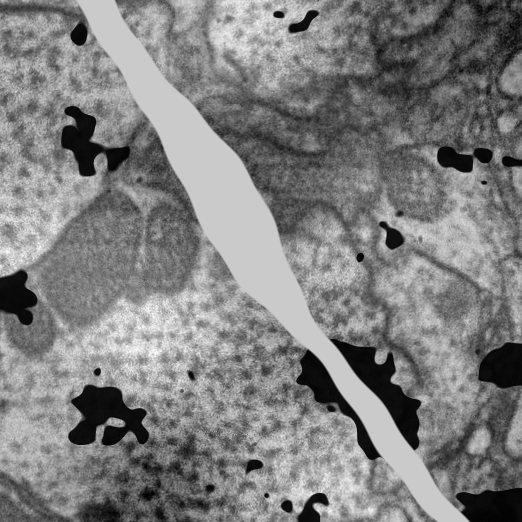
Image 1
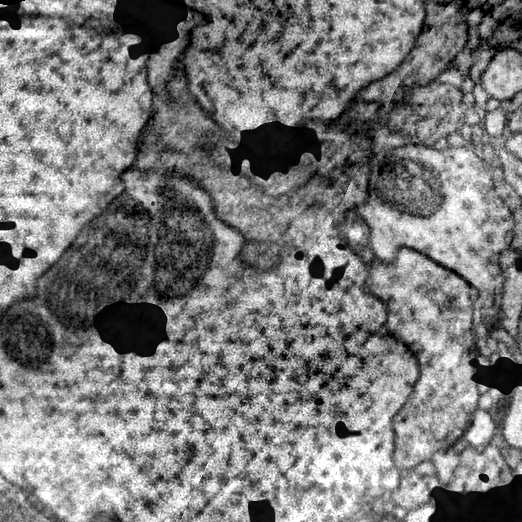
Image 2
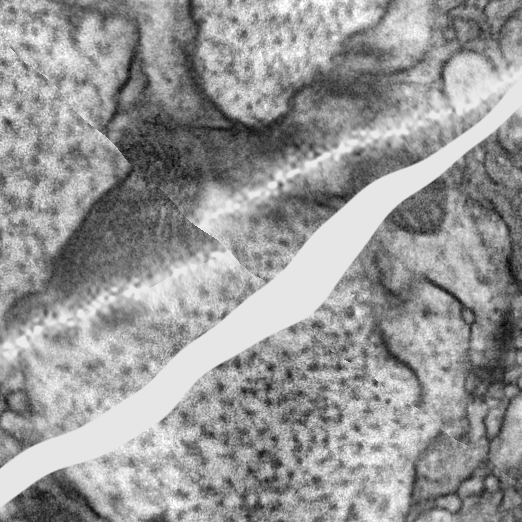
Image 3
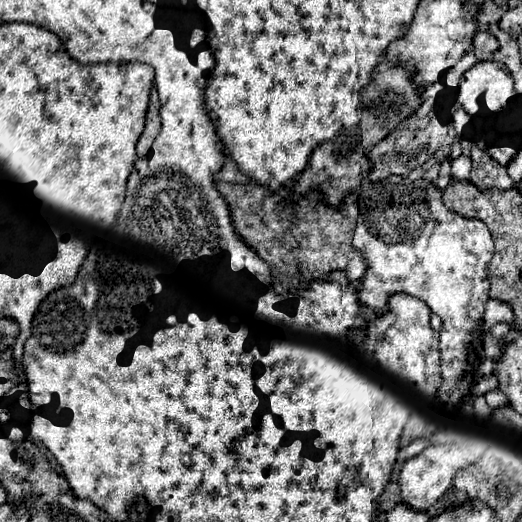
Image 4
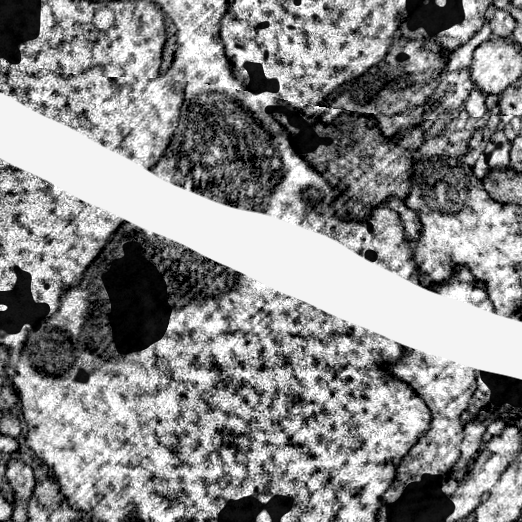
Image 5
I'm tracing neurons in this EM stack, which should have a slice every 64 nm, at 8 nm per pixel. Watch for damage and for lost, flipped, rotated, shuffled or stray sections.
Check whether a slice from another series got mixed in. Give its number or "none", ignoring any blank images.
none

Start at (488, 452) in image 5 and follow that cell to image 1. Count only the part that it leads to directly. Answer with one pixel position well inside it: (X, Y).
(393, 519)

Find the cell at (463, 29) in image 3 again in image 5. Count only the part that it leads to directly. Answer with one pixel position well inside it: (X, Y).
(502, 24)

